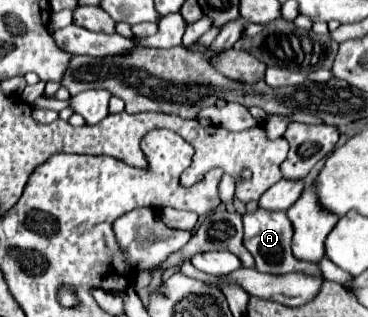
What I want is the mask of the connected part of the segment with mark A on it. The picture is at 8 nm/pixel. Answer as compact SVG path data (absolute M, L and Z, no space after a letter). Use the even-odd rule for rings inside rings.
M258 207L252 213L244 213L242 215L244 221L244 245L246 249L254 255L256 259L256 269L260 273L274 273L274 275L282 275L282 273L292 273L292 271L304 271L310 275L320 275L320 269L312 263L306 261L298 261L292 253L292 223L286 215L286 211L266 211L262 207Z

